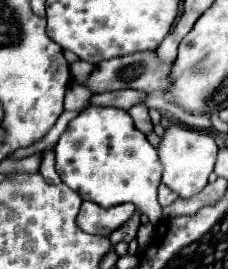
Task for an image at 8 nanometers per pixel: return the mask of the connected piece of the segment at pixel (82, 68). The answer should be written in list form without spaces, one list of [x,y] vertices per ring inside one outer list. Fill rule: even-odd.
[[[76,60],[72,66],[70,66],[70,72],[72,72],[72,78],[76,84],[84,84],[84,76],[88,76],[88,72],[92,72],[92,64],[90,62],[84,62],[84,60]]]

